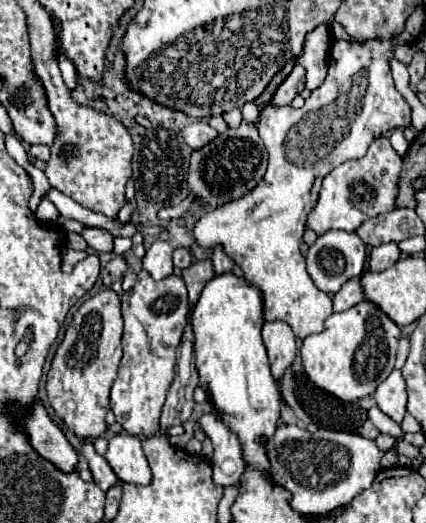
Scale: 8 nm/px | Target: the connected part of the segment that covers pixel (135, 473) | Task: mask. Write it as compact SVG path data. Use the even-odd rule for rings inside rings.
M130 433L110 437L106 459L122 483L150 485L152 473L138 437Z

